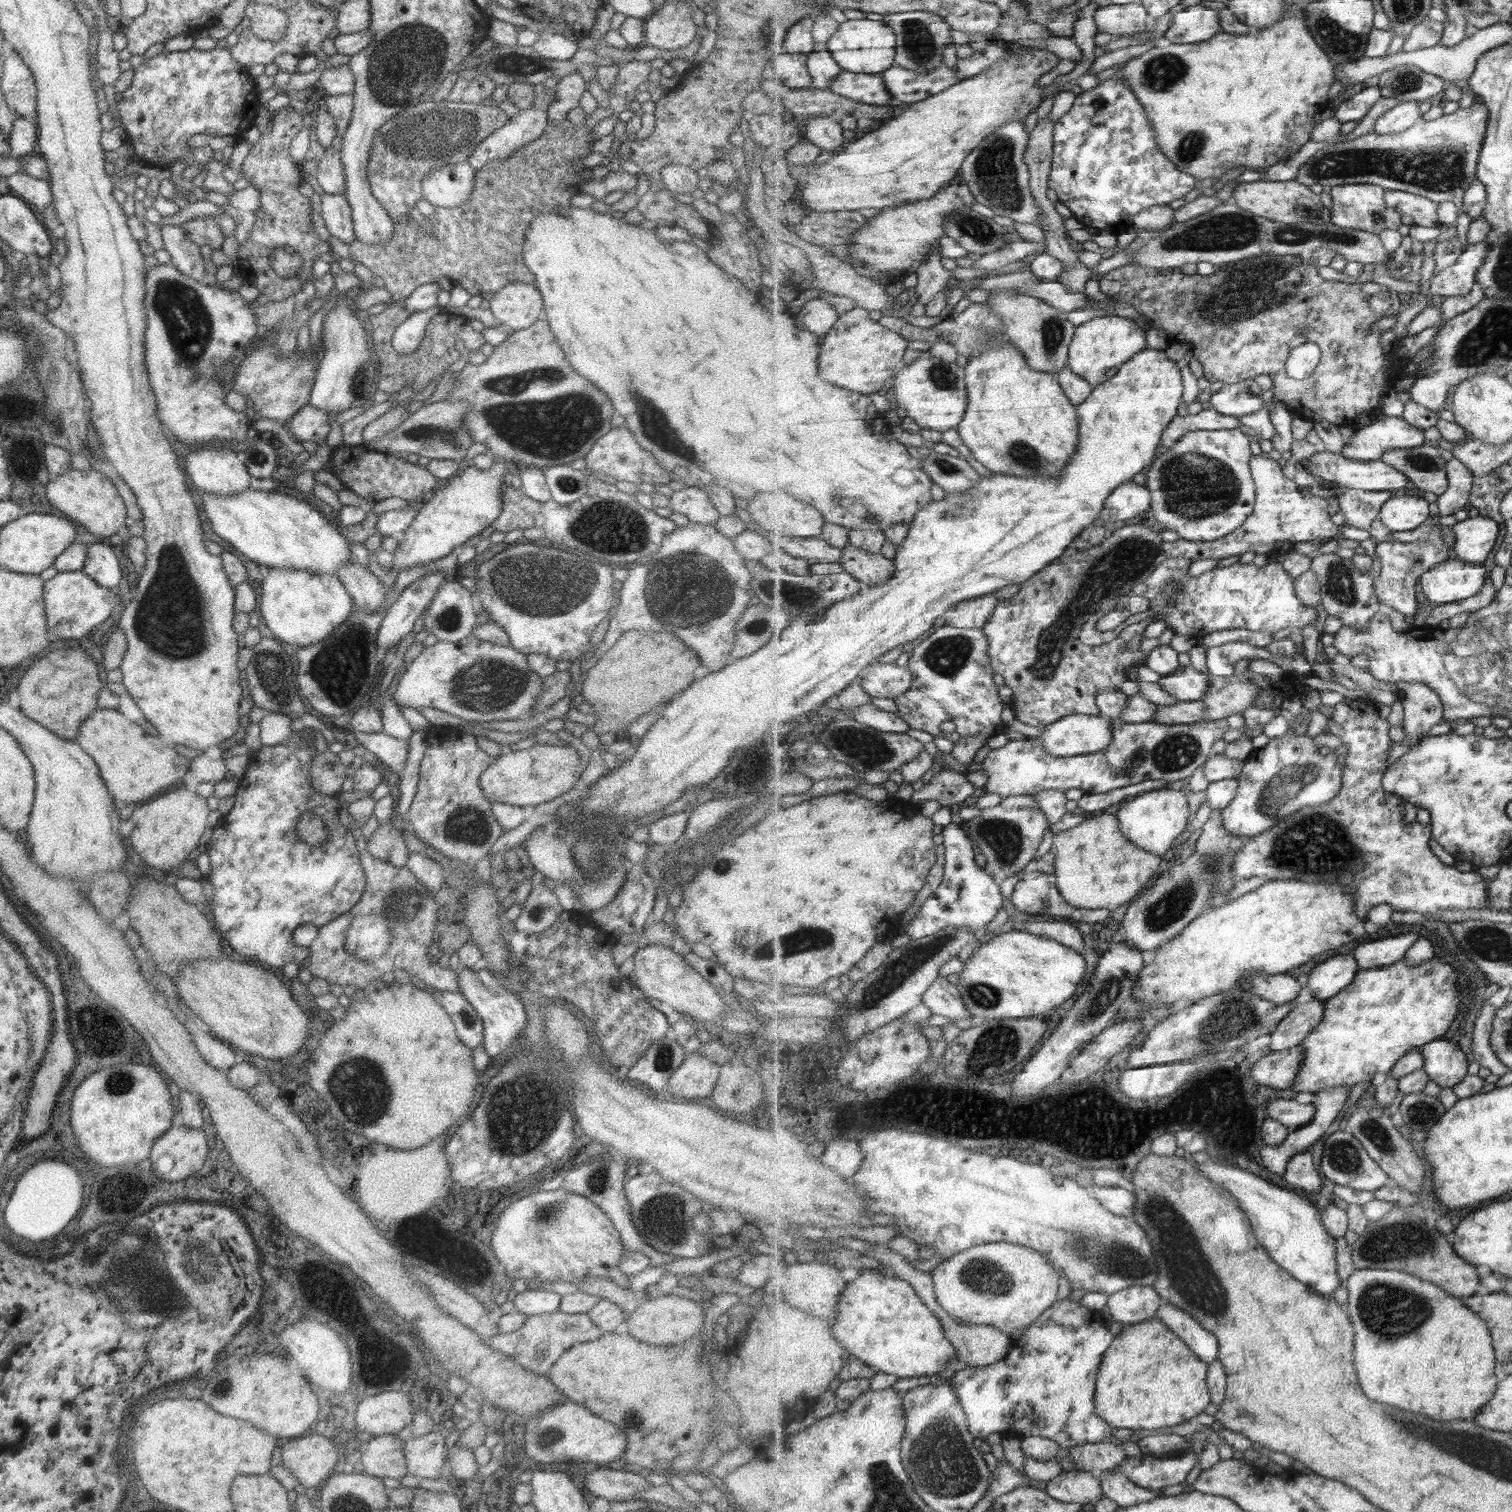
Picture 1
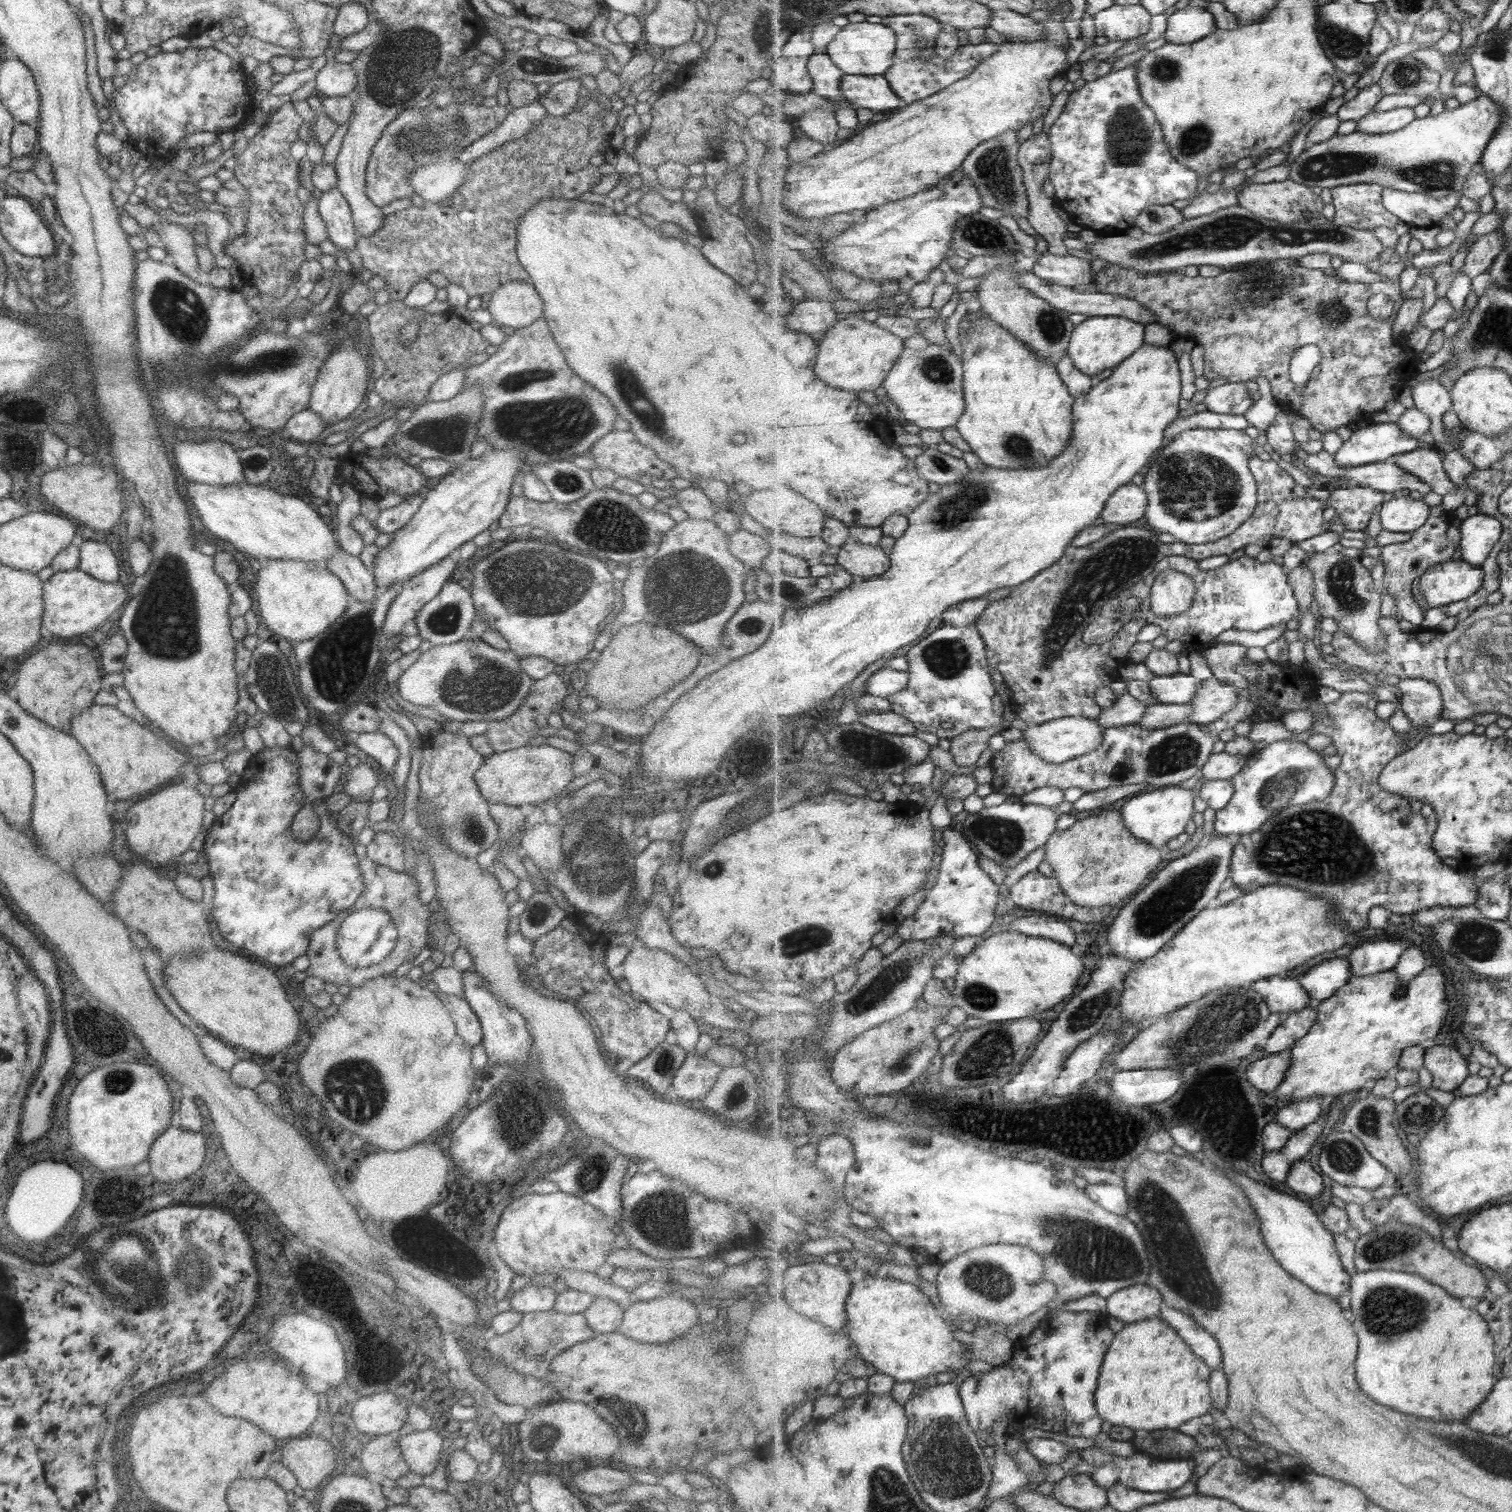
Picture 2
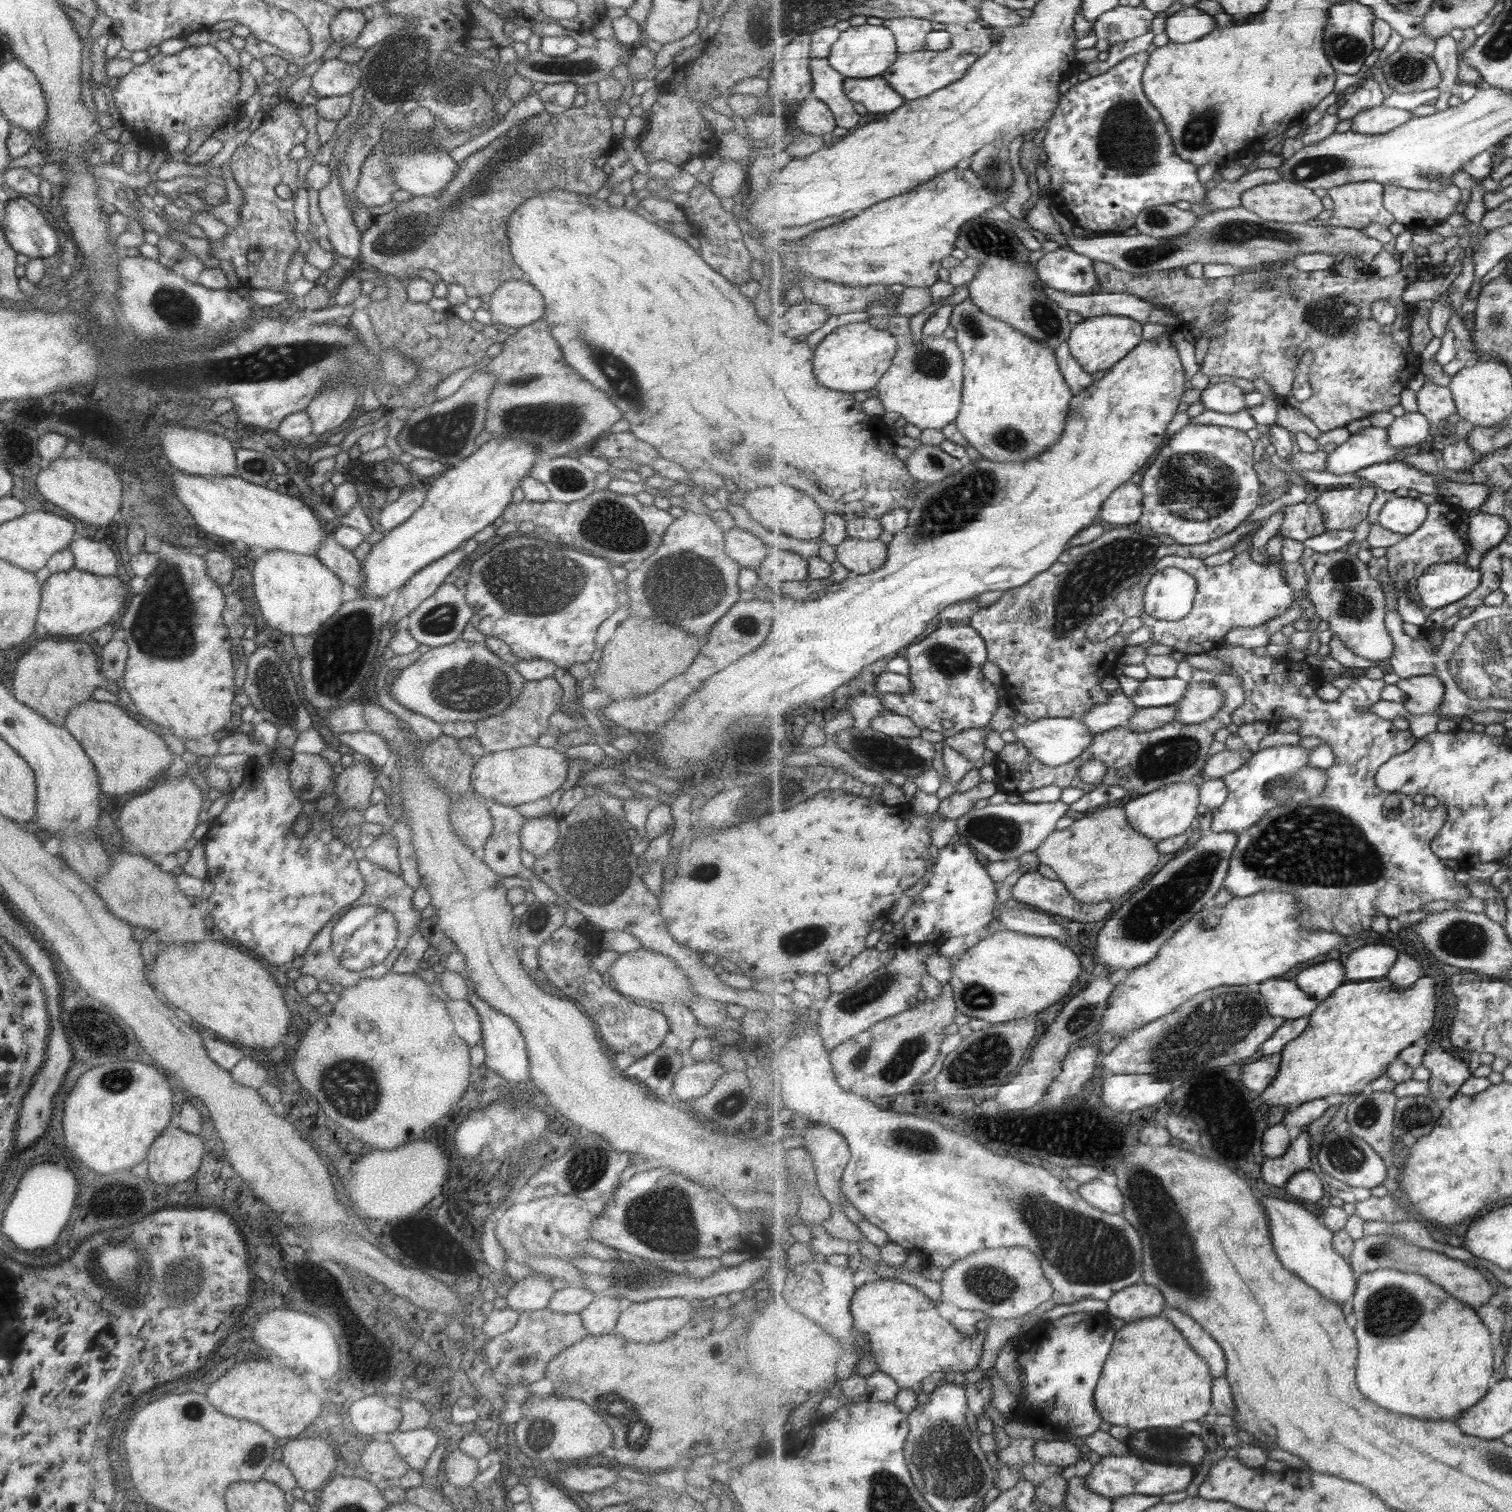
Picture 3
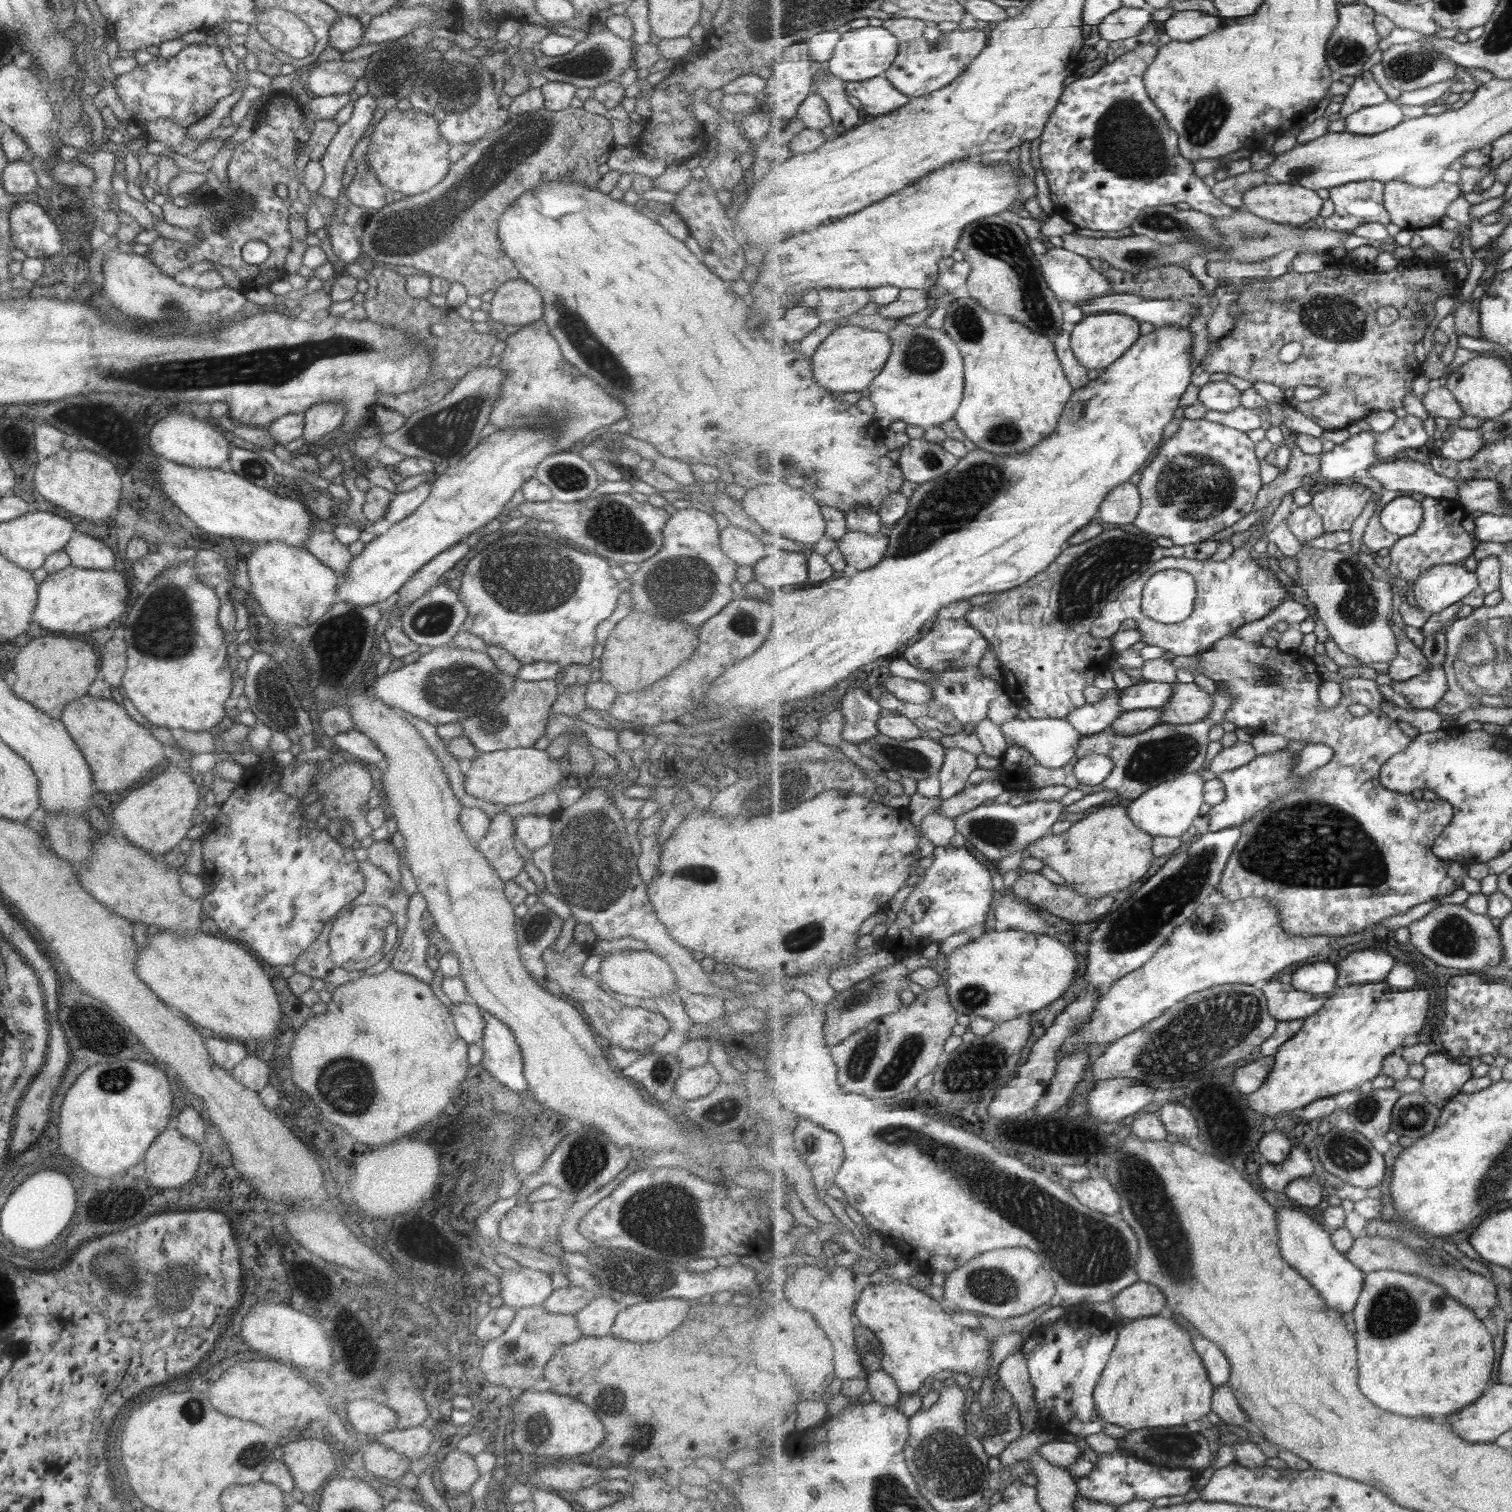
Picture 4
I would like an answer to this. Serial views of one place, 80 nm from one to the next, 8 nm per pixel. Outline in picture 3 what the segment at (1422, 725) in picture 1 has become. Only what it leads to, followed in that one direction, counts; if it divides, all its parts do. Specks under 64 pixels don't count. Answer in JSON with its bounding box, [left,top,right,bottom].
[1396,676,1446,714]

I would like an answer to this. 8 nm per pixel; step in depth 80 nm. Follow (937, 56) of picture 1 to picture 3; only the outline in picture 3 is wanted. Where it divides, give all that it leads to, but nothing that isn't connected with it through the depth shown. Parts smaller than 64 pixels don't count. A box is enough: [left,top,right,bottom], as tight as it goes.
[883,17,933,55]

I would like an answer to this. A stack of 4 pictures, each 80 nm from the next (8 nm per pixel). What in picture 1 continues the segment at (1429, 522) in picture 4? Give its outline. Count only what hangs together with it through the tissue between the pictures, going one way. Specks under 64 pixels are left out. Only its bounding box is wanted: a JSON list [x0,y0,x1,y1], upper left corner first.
[1374,524,1451,618]

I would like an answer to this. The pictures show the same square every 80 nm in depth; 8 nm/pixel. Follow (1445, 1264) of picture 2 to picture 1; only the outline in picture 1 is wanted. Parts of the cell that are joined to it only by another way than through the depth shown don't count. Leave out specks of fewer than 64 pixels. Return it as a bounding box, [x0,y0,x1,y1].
[1351,1207,1483,1300]

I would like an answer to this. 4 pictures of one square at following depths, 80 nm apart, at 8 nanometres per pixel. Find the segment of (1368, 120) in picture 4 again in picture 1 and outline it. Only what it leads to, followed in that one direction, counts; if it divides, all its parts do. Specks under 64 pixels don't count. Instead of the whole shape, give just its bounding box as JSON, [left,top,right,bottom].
[1375,100,1422,135]

